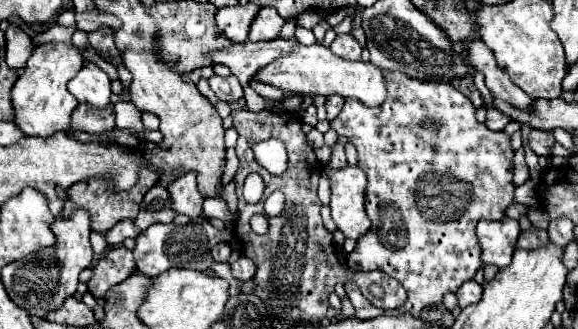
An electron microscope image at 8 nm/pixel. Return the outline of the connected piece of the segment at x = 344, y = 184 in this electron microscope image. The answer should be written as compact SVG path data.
M359 166L329 172L331 178L331 218L345 238L361 238L371 222L365 212L367 178Z

